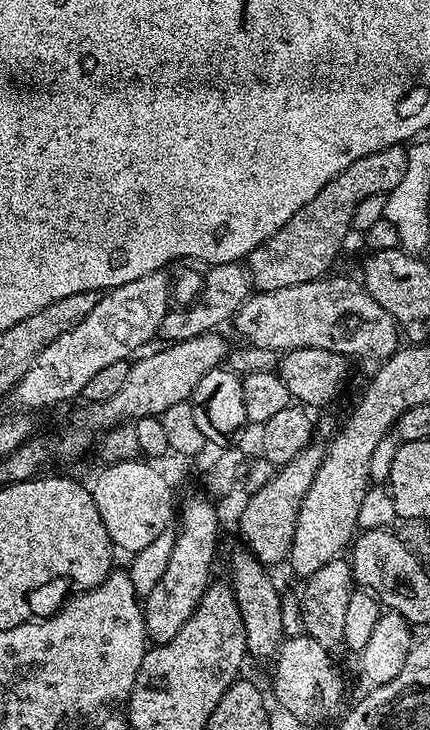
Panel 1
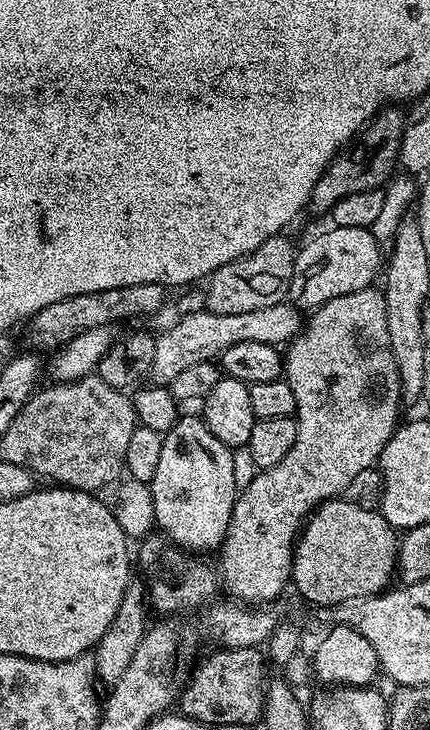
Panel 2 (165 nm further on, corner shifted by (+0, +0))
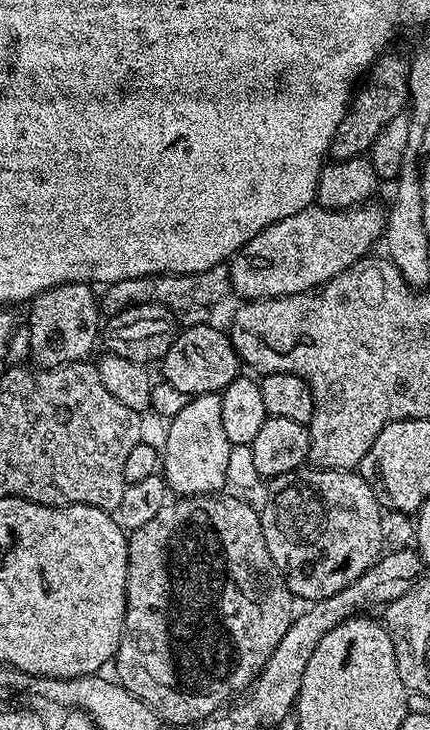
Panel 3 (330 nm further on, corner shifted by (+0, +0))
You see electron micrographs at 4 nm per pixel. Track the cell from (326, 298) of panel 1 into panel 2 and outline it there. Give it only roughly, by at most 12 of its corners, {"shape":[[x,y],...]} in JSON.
{"shape":[[288,302],[179,317],[156,336],[149,375],[170,384],[240,342],[289,343],[304,324]]}

